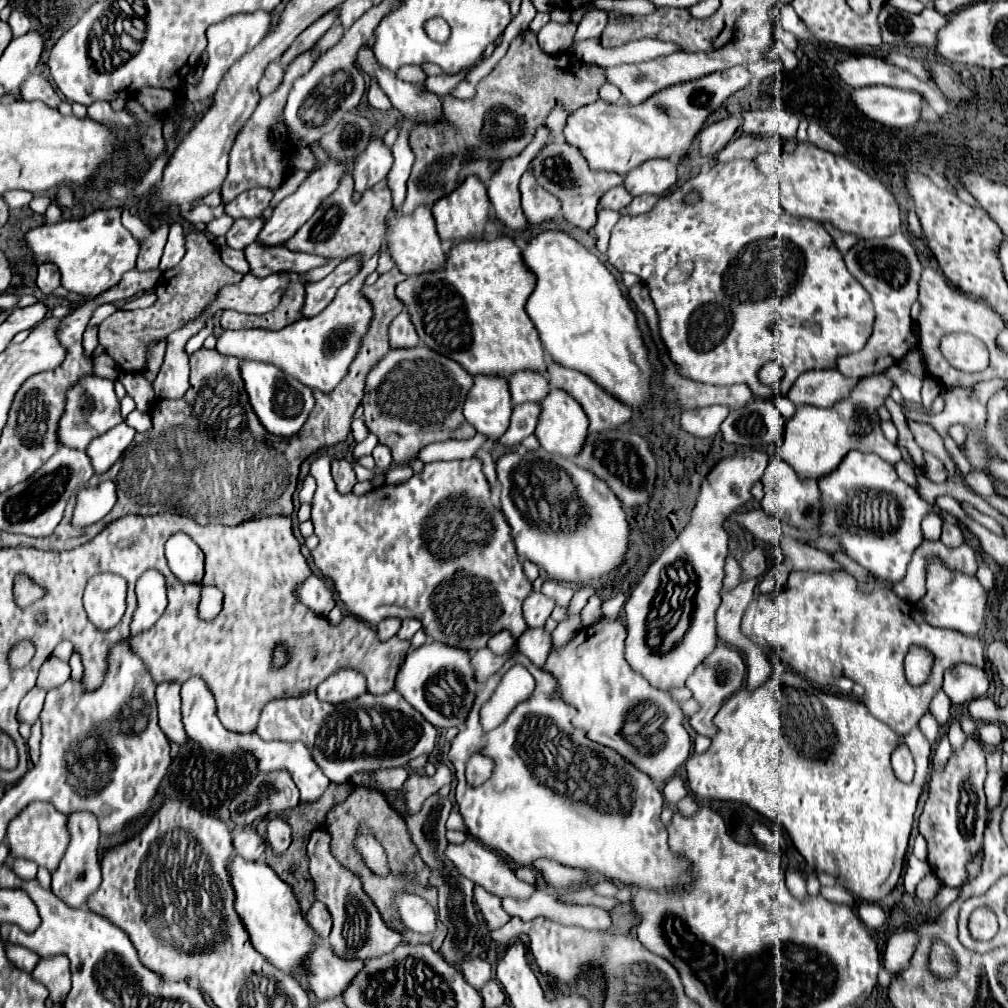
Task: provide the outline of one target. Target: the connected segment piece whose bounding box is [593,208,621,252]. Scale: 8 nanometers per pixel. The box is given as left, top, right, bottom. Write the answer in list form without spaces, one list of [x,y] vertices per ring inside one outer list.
[[[601,208],[599,210],[599,220],[597,220],[597,226],[593,228],[595,234],[597,234],[597,248],[601,252],[607,252],[607,242],[609,242],[609,232],[611,228],[617,224],[619,220],[619,212],[615,210],[609,210],[609,208]]]

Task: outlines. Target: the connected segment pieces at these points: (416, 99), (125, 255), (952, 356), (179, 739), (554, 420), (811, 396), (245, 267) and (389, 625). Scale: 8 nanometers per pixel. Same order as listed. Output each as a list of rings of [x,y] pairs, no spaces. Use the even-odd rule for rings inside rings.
[[[363,46],[357,58],[357,64],[373,78],[379,80],[381,88],[387,92],[393,106],[403,114],[405,120],[413,120],[419,124],[429,124],[441,118],[441,100],[435,94],[423,90],[423,84],[407,84],[399,80],[393,72],[381,68],[375,62],[373,50]]]
[[[125,206],[109,208],[109,210],[97,210],[83,220],[61,220],[53,226],[37,226],[37,228],[29,230],[25,234],[25,246],[31,246],[33,256],[35,256],[35,266],[47,264],[47,262],[55,264],[61,272],[61,284],[69,292],[85,292],[85,296],[89,296],[89,298],[115,286],[127,270],[135,268],[135,260],[137,260],[139,250],[141,250],[141,242],[129,230],[125,230],[125,226],[121,224],[121,210],[123,208]]]
[[[947,334],[939,342],[941,354],[963,372],[979,372],[989,366],[989,354],[981,340],[971,334]]]
[[[165,682],[155,690],[155,700],[159,706],[159,726],[165,736],[177,744],[187,744],[189,736],[183,730],[181,722],[181,700],[179,700],[179,684]]]
[[[553,390],[541,402],[545,412],[537,424],[535,436],[547,452],[557,452],[565,458],[575,458],[587,440],[589,420],[583,408],[567,392]]]
[[[809,370],[803,372],[789,390],[789,400],[795,406],[813,404],[813,406],[833,406],[835,400],[841,400],[857,384],[855,378],[843,376],[839,370]]]
[[[225,246],[220,249],[220,256],[234,271],[241,273],[242,275],[250,272],[249,263],[246,260],[243,250],[235,250]]]
[[[385,618],[379,626],[377,626],[377,634],[379,634],[379,640],[389,640],[391,636],[397,634],[401,626],[401,620],[399,618]]]

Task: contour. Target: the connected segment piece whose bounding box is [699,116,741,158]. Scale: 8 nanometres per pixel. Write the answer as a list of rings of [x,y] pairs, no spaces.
[[[729,116],[707,126],[699,136],[699,154],[711,158],[717,152],[721,152],[727,146],[727,142],[735,136],[739,124],[741,120],[737,116]]]

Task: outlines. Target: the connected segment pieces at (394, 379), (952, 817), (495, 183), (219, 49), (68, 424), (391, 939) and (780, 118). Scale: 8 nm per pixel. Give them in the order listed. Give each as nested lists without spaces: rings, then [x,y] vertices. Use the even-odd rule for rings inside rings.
[[[425,344],[415,348],[391,348],[365,378],[365,396],[361,400],[365,408],[363,422],[369,432],[391,450],[397,464],[411,462],[419,450],[431,442],[449,438],[469,440],[477,434],[463,418],[463,402],[471,386],[473,376],[469,376],[469,372]]]
[[[969,736],[965,748],[953,752],[945,770],[933,772],[929,782],[929,794],[919,818],[919,832],[927,840],[927,862],[931,872],[943,886],[961,888],[967,882],[967,864],[977,856],[983,844],[983,830],[987,824],[987,800],[983,792],[985,784],[985,748],[975,736]]]
[[[545,124],[537,128],[533,142],[525,148],[525,152],[521,152],[521,156],[515,156],[513,160],[505,160],[505,164],[501,164],[501,168],[497,168],[497,172],[493,174],[491,182],[489,182],[489,198],[491,204],[495,208],[495,214],[499,218],[499,222],[503,226],[507,226],[509,230],[527,230],[529,222],[521,210],[521,198],[519,198],[519,180],[523,176],[523,172],[529,166],[529,160],[539,152],[539,148],[549,140],[551,130]]]
[[[253,12],[253,14],[245,14],[245,16],[231,16],[229,20],[223,20],[223,22],[217,22],[213,26],[209,26],[209,30],[207,30],[209,64],[207,64],[205,74],[203,74],[203,78],[197,86],[186,84],[184,89],[185,98],[189,98],[189,102],[203,102],[203,100],[211,98],[217,92],[217,86],[223,80],[225,72],[243,54],[251,52],[269,34],[269,26],[271,26],[271,12]]]
[[[91,376],[91,378],[79,380],[69,390],[67,406],[65,406],[65,416],[61,418],[61,424],[59,424],[61,444],[63,446],[85,450],[93,438],[105,434],[107,430],[111,430],[113,426],[117,426],[117,424],[123,422],[123,418],[119,414],[119,400],[115,396],[113,386],[115,386],[115,380]]]
[[[325,828],[313,830],[307,844],[307,856],[309,856],[309,874],[315,880],[315,898],[321,900],[333,916],[333,930],[329,934],[329,944],[339,958],[361,958],[361,960],[379,958],[387,952],[393,952],[399,944],[403,944],[403,936],[391,930],[383,922],[373,900],[363,890],[361,878],[335,860],[335,856],[331,854],[331,836]]]
[[[787,108],[775,110],[749,110],[743,114],[743,132],[747,134],[775,134],[783,140],[795,138],[799,116]]]

